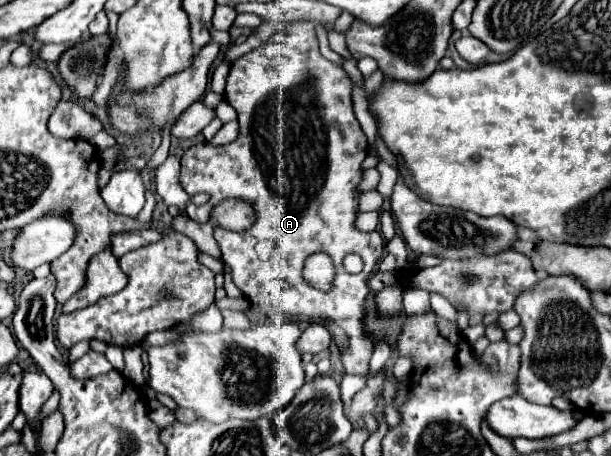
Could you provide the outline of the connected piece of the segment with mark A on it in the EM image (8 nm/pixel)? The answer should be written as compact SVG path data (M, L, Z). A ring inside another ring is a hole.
M305 21L283 25L283 31L277 33L265 47L243 55L231 65L225 87L225 99L237 111L239 137L233 143L219 147L207 141L191 145L181 157L181 185L189 197L203 191L211 195L209 203L205 205L195 205L193 201L189 201L185 207L187 215L201 223L207 223L215 205L219 205L225 199L241 199L253 207L257 219L249 229L235 233L217 227L213 233L215 241L223 251L225 263L231 267L235 285L257 307L263 309L277 307L285 315L313 317L325 323L333 323L345 331L347 335L345 349L339 349L345 373L367 377L367 387L357 391L351 399L349 419L353 423L353 429L365 429L363 415L371 415L375 411L383 393L383 379L385 379L383 369L377 373L369 371L369 361L375 349L375 341L365 331L365 317L367 317L365 303L371 293L369 279L383 257L385 239L381 237L379 231L363 233L355 227L359 215L359 193L355 193L355 189L359 189L359 181L363 181L361 163L367 157L369 143L353 113L351 93L353 93L353 83L349 75L343 71L343 67L333 65L319 53L315 25ZM261 239L275 241L275 251L269 261L261 261L255 251L255 245ZM313 253L327 253L335 263L335 285L329 291L317 291L303 279L305 259ZM347 253L361 255L365 267L359 275L351 275L343 269L341 261L343 255Z

